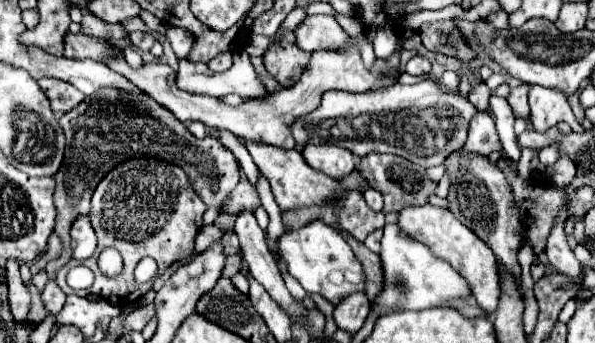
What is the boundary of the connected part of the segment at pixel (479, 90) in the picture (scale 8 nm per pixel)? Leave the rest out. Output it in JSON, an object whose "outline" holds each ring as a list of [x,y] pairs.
{"outline":[[[478,81],[472,91],[466,95],[466,99],[478,109],[478,111],[490,111],[490,105],[488,105],[488,99],[492,97],[492,89],[484,83],[484,81]]]}

